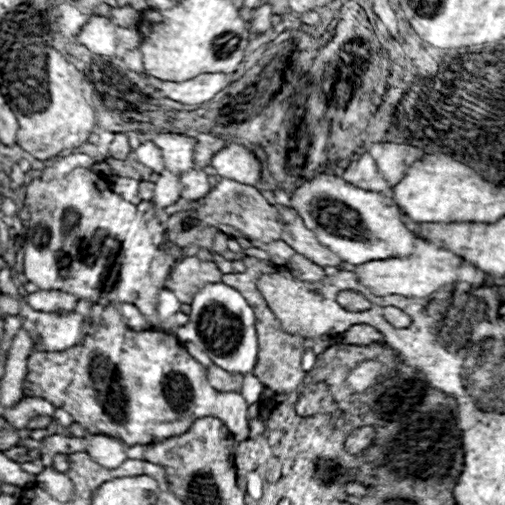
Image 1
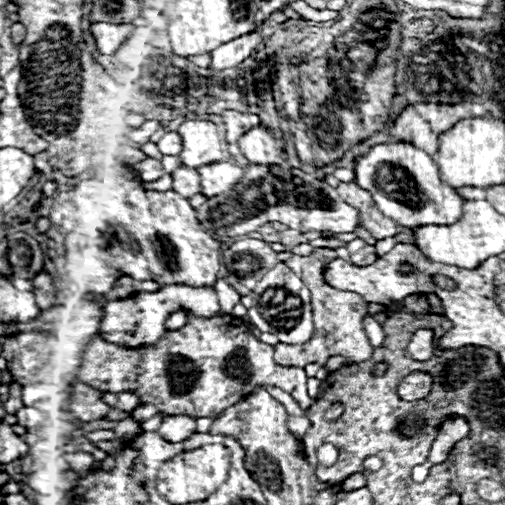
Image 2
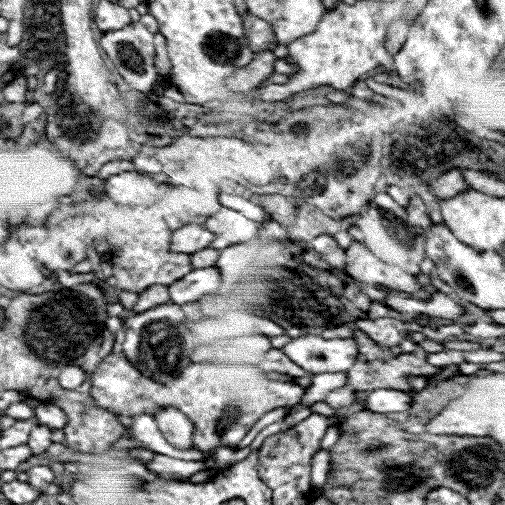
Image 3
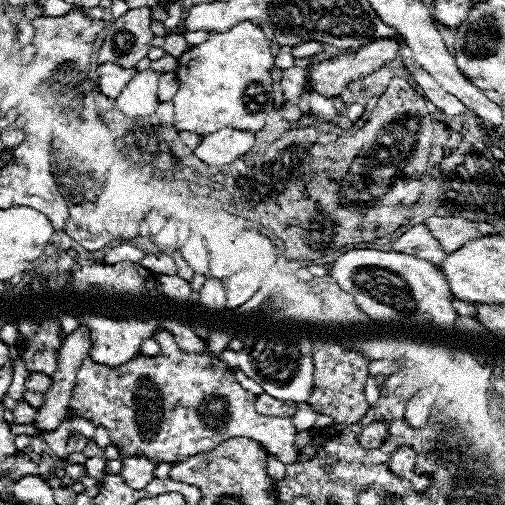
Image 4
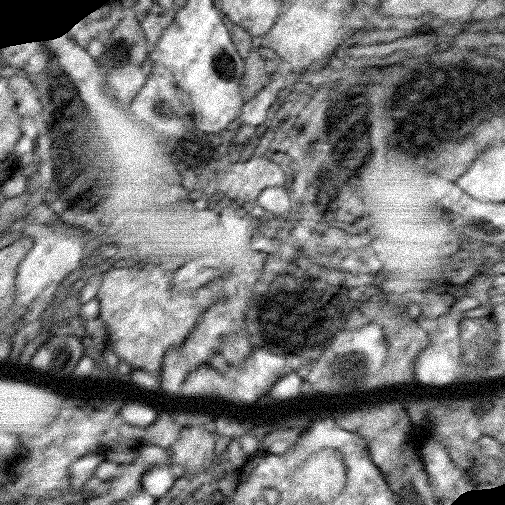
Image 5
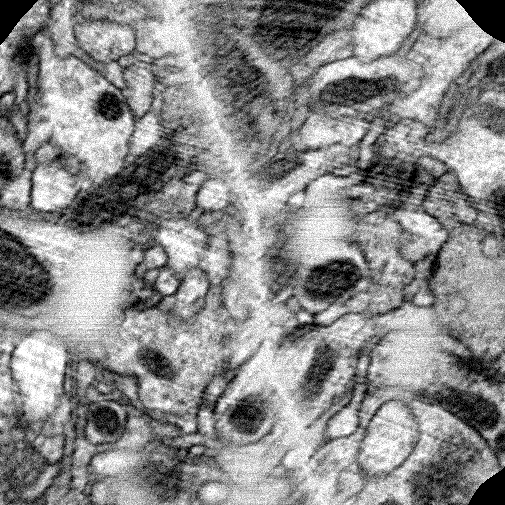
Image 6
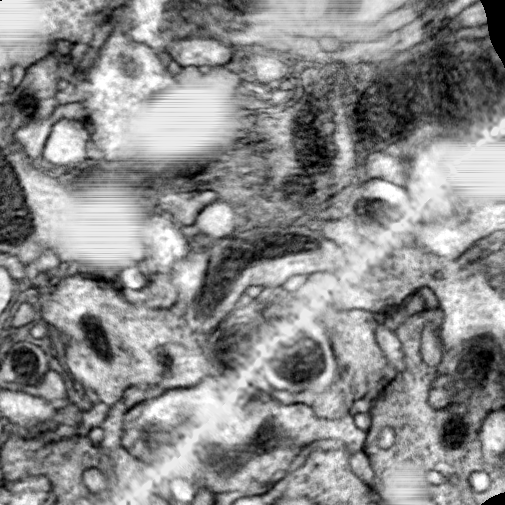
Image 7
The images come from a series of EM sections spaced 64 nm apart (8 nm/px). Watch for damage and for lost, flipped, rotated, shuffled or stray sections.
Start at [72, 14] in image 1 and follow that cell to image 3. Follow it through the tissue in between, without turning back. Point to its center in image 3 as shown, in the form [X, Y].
[109, 16]

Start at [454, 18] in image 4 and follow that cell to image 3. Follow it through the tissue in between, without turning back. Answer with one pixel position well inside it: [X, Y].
[395, 38]

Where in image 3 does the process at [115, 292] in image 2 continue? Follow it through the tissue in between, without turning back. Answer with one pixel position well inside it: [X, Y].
[196, 284]

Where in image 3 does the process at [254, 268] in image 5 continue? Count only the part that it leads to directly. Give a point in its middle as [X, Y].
[233, 261]

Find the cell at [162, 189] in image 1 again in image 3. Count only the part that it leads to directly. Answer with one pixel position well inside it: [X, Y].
[190, 239]

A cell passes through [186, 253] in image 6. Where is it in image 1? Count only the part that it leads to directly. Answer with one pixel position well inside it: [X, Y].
[179, 150]

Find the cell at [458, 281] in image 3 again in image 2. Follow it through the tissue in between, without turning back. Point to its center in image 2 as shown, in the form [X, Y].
[408, 187]

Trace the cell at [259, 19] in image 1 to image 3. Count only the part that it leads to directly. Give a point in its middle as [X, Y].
[259, 33]

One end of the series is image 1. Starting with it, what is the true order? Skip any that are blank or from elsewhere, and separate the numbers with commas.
1, 4, 2, 7, 6, 5, 3

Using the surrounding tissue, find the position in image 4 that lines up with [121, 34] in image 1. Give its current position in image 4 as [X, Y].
[158, 87]

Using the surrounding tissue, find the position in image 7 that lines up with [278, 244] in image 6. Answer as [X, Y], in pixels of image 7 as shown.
[260, 319]

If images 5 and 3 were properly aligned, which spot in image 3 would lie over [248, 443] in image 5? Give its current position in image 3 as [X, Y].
[164, 462]

